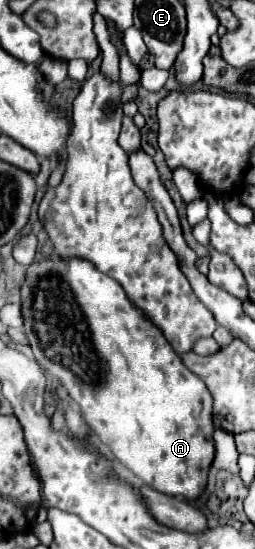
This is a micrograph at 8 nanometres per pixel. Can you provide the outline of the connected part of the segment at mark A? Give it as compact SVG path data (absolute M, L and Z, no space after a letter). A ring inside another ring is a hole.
M42 260L30 266L20 290L24 332L34 356L46 372L60 380L80 412L84 410L82 418L92 434L146 486L174 498L196 500L208 484L216 452L212 438L216 428L212 422L212 396L206 384L182 364L162 332L150 328L130 308L118 282L102 272L94 272L86 260Z

